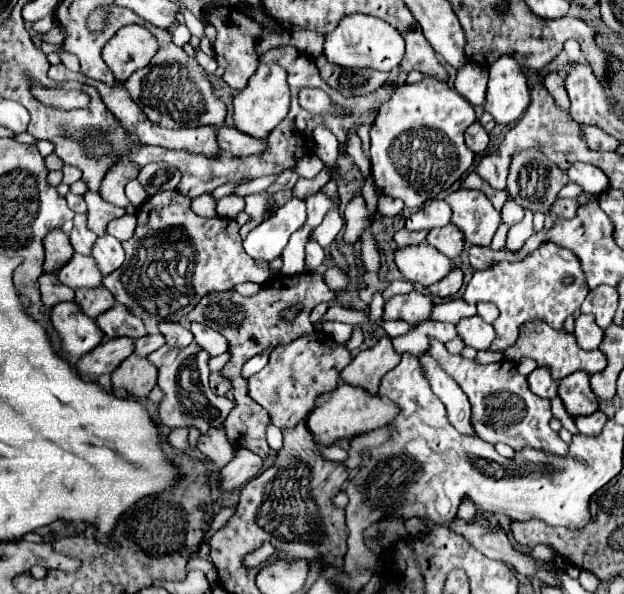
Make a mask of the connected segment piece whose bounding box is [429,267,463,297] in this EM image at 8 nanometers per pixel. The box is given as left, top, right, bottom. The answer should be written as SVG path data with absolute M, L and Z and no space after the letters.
M455 267L443 281L437 281L435 285L431 285L429 291L435 297L453 297L461 289L461 285L463 285L463 273L461 269Z

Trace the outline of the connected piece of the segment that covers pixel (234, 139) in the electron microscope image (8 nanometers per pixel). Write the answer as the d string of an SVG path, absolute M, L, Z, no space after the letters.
M217 127L217 145L221 151L229 155L255 155L265 149L265 141L255 141L255 137L247 137L233 127Z

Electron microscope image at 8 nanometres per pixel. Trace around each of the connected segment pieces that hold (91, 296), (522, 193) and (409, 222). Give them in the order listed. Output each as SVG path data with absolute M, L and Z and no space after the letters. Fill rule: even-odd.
M101 285L95 289L77 289L75 291L75 303L83 309L83 313L87 313L89 317L95 319L99 313L105 313L107 309L111 309L115 299Z
M523 151L523 153L517 153L515 159L511 161L509 179L507 179L507 193L523 209L547 213L553 199L557 197L557 191L567 183L569 183L567 173L561 171L555 163L547 161L547 157L543 157L543 153L539 153L539 151ZM543 199L547 199L547 201L543 201Z
M437 199L437 201L429 201L427 205L423 205L421 209L417 209L413 215L409 215L405 219L405 229L407 231L421 231L421 229L435 229L435 227L443 227L451 221L451 207Z

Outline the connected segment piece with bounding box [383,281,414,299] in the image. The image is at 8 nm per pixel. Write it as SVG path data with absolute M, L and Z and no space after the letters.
M393 281L393 283L389 283L387 291L383 291L383 297L387 299L387 297L393 297L397 293L409 293L411 289L414 289L414 287L408 281Z

